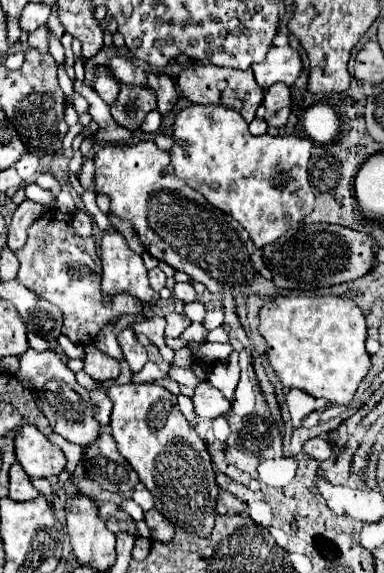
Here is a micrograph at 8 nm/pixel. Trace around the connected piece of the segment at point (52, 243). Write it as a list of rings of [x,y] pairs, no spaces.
[[[52,209],[34,221],[28,227],[28,239],[24,247],[16,251],[16,257],[20,261],[16,279],[38,297],[48,299],[60,307],[64,317],[62,335],[66,335],[72,343],[92,343],[106,325],[116,323],[122,315],[138,315],[144,311],[144,305],[130,295],[102,295],[102,265],[96,251],[96,241],[94,237],[76,235],[72,229],[72,215],[68,213]]]

